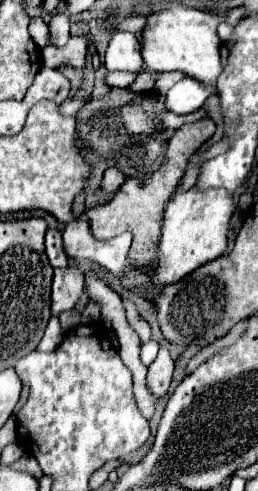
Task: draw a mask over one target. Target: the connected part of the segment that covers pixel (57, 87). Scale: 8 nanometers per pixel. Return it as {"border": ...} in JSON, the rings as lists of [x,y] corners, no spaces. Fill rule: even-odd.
{"border":[[[41,67],[41,71],[37,73],[33,85],[25,95],[25,101],[35,105],[39,99],[49,99],[59,105],[67,99],[67,95],[69,95],[69,79],[63,77],[59,69]]]}

